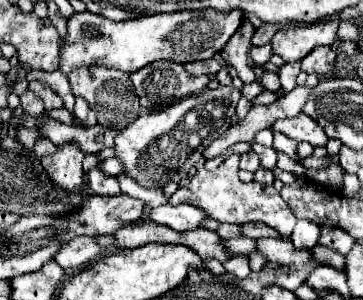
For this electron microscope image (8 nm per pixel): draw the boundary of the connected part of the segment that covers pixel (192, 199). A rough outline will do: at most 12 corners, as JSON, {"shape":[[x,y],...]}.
{"shape":[[240,154],[199,168],[171,206],[217,222],[263,222],[291,240],[297,218],[267,184],[241,182]]}

